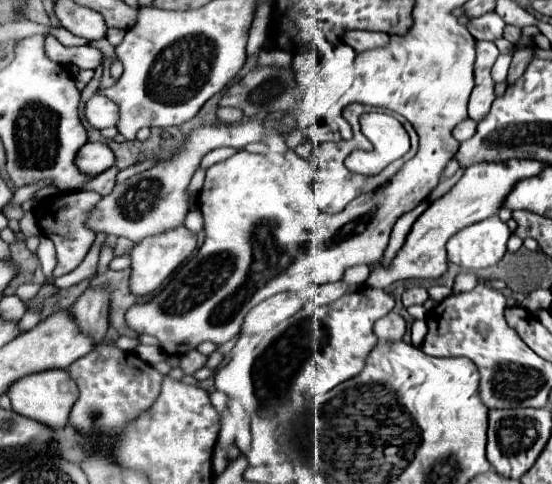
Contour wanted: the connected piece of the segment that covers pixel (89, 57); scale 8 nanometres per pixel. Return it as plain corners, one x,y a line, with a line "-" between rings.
47,35
45,39
45,53
49,59
55,63
71,63
77,65
79,69
95,69
101,65
101,53
93,45
83,45
83,47
63,47
53,35

